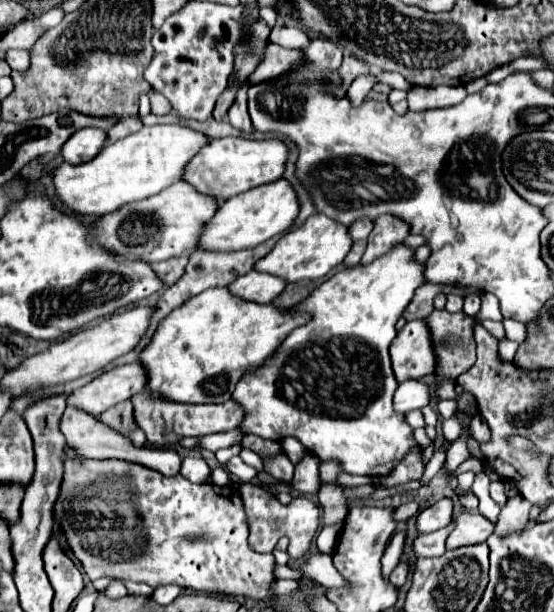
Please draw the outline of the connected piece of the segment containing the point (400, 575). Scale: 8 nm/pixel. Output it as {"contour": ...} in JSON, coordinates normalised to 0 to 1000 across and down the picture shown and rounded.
{"contour":[[[718,922],[718,928],[704,938],[704,954],[711,954],[715,961],[729,958],[729,951],[733,951],[733,938],[736,938],[736,925],[733,925],[733,922]]]}

